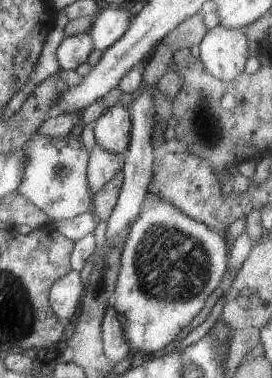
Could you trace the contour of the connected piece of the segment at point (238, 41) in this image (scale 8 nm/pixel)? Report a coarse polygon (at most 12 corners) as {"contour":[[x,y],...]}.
{"contour":[[213,27],[199,59],[225,81],[242,75],[250,56],[242,28]]}

